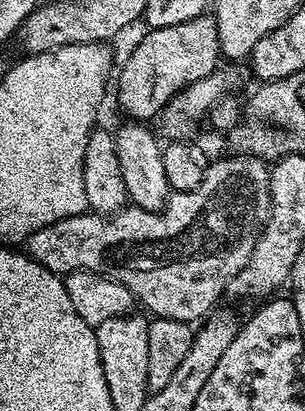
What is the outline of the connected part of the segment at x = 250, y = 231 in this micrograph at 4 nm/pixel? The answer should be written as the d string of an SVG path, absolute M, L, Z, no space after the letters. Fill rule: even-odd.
M232 153L229 156L229 159L213 158L202 185L189 191L172 191L160 211L125 205L109 216L85 213L59 219L54 221L54 225L46 225L38 229L38 233L28 236L26 254L38 261L38 265L61 277L75 271L105 275L126 285L139 302L141 299L153 311L153 316L195 324L217 306L215 303L219 301L220 294L223 296L227 292L228 283L246 265L246 261L250 261L272 208L269 164L251 153Z

